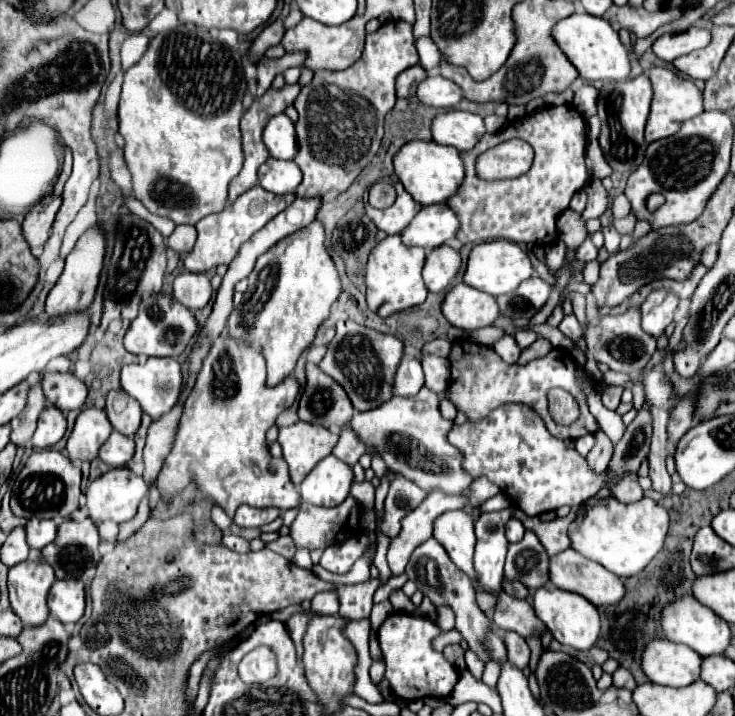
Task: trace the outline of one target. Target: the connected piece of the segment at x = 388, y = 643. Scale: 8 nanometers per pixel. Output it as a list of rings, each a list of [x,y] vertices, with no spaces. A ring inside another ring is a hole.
[[[392,612],[378,630],[380,650],[386,662],[386,678],[390,688],[402,700],[418,700],[418,698],[448,698],[452,688],[458,682],[458,670],[440,654],[434,652],[430,642],[440,634],[436,622],[428,618],[410,616],[406,612]]]

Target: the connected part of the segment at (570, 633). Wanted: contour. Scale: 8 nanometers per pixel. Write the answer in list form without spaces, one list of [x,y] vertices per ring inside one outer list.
[[[538,588],[534,592],[534,612],[540,620],[544,620],[546,628],[552,632],[552,636],[560,644],[568,644],[576,650],[588,650],[594,646],[598,634],[600,634],[600,616],[596,606],[592,606],[586,598],[580,594],[572,594],[558,588]]]

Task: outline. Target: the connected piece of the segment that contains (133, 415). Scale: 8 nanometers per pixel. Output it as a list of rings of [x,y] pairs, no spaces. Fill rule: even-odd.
[[[112,390],[106,396],[106,414],[114,426],[124,436],[134,436],[136,430],[140,428],[140,416],[142,408],[140,404],[128,396],[124,390]]]

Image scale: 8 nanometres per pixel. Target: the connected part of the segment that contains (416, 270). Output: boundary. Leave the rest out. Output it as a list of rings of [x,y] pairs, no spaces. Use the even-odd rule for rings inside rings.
[[[386,236],[382,242],[378,242],[368,256],[366,264],[366,302],[368,308],[378,312],[380,316],[392,316],[394,312],[418,306],[426,300],[426,286],[420,276],[424,266],[426,252],[424,248],[408,248],[400,242],[400,236]]]

